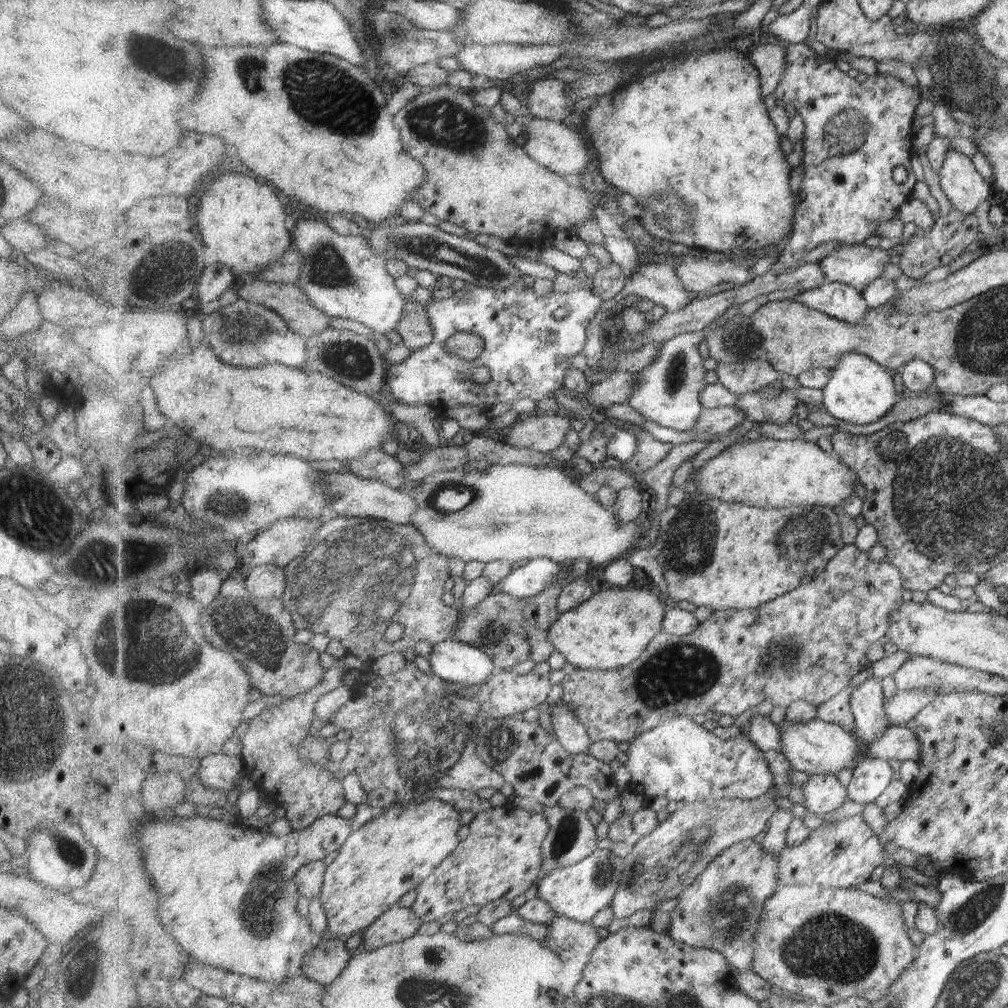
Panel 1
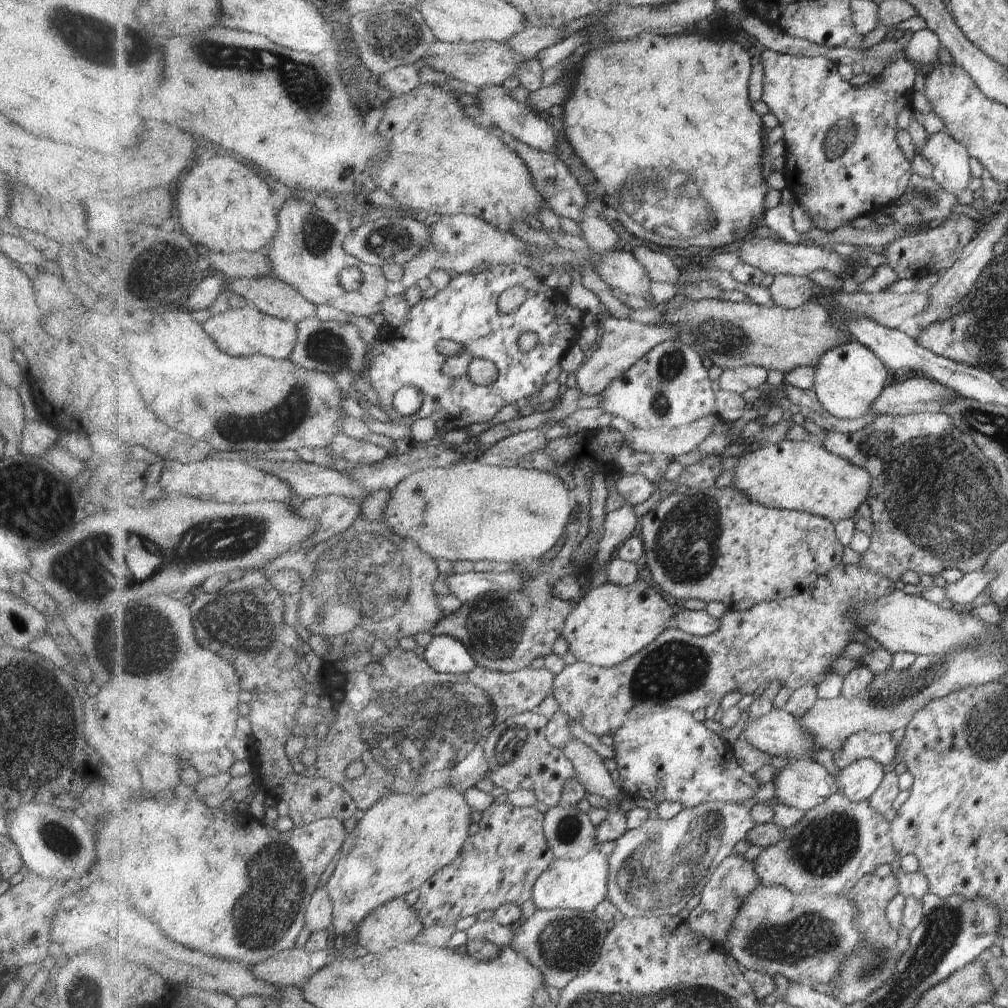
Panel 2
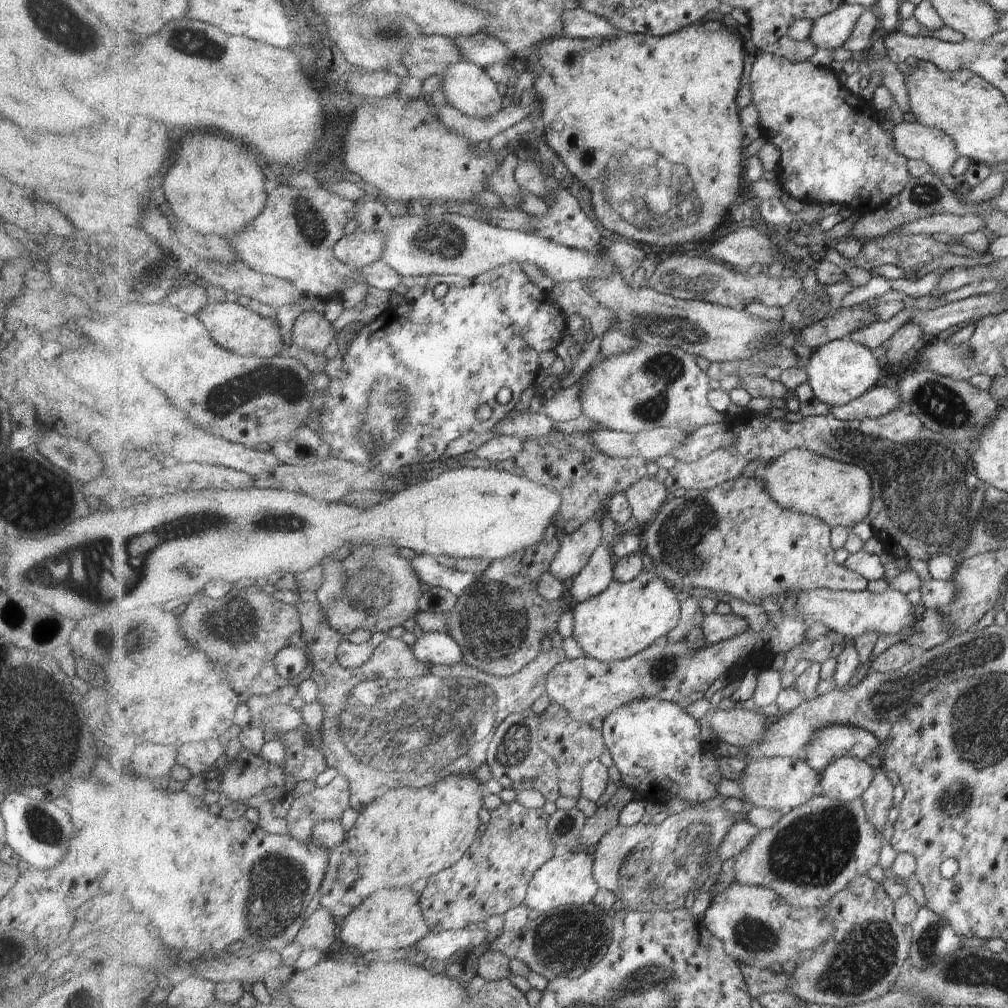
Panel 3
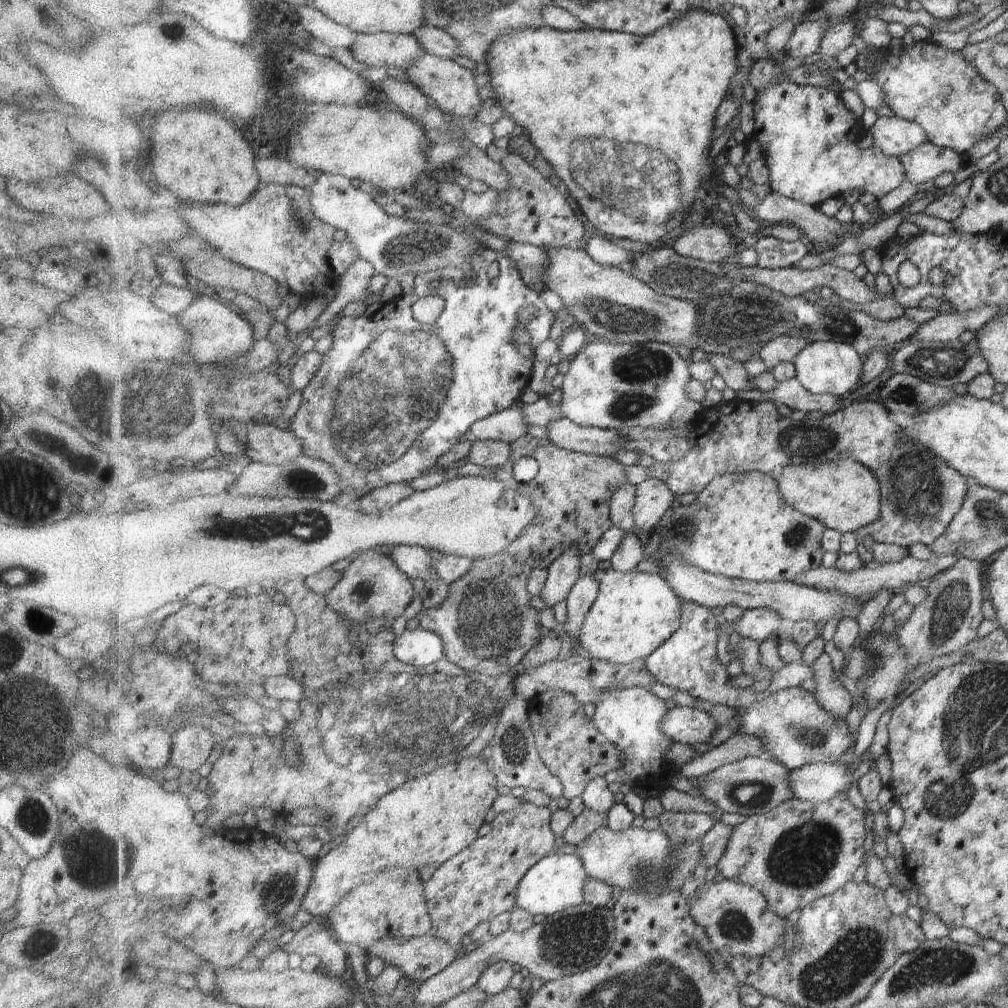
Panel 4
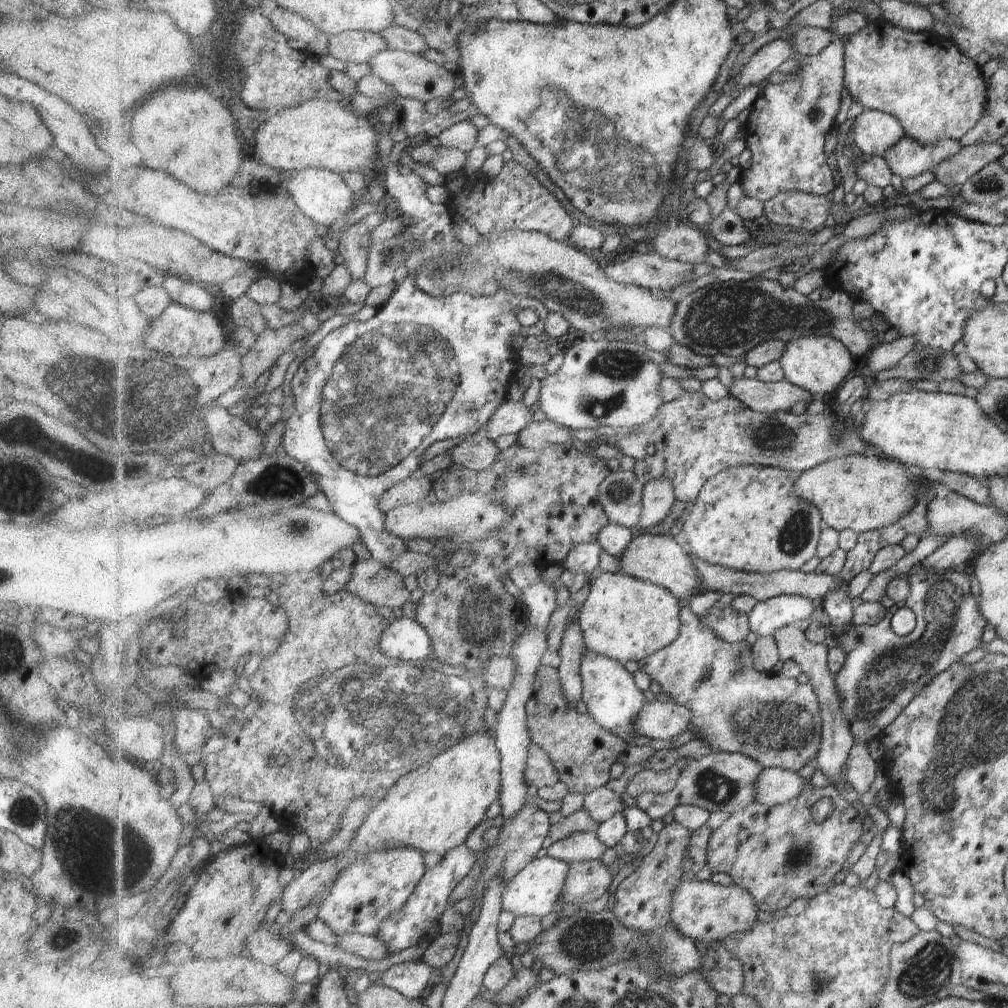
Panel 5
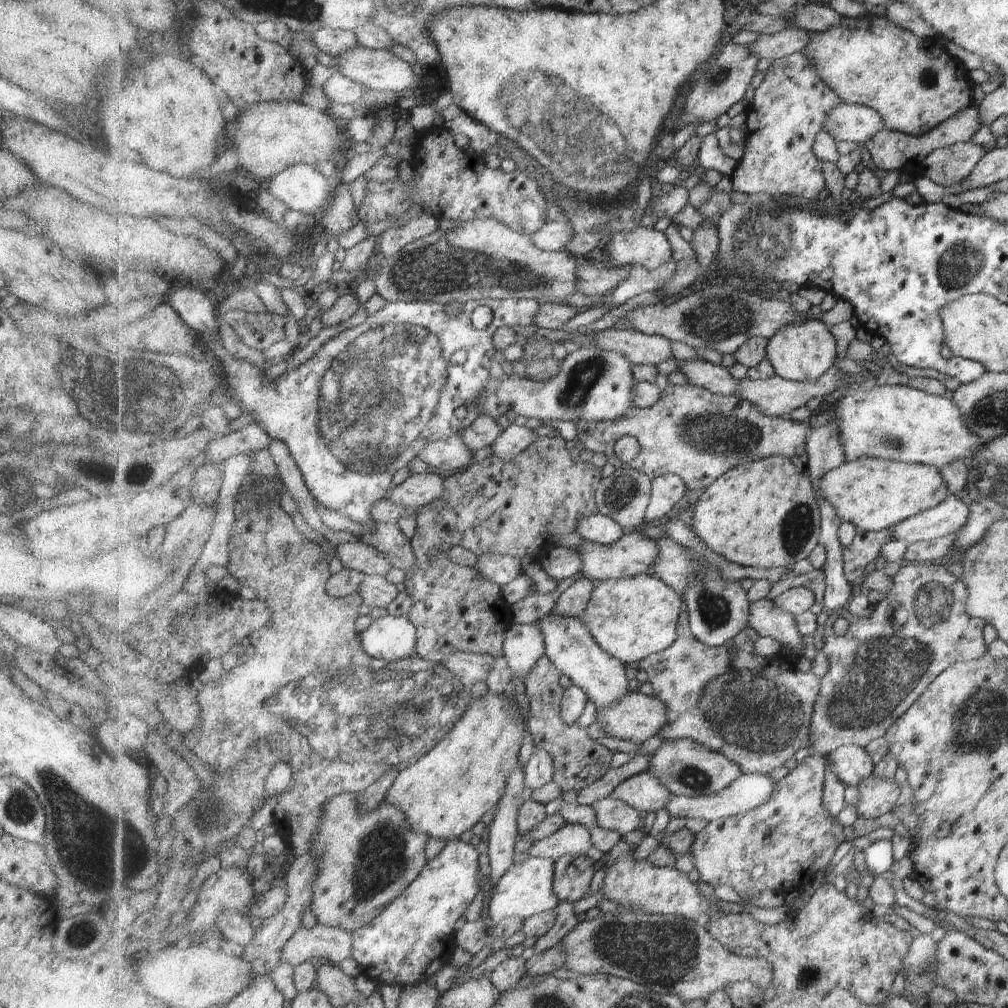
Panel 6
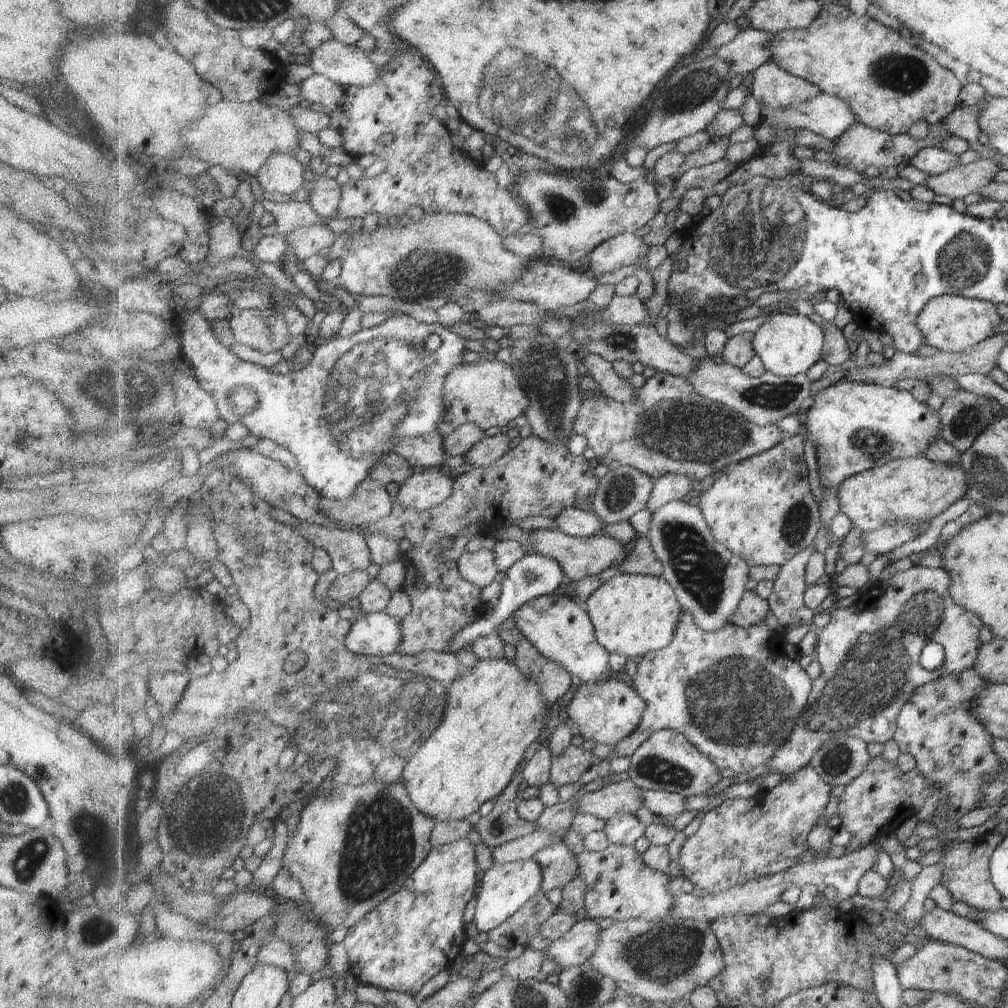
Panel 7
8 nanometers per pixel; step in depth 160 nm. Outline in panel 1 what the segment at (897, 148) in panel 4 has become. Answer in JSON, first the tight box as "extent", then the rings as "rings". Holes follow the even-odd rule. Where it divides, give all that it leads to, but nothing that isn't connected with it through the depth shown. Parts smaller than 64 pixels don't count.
{"extent":[939,146,990,214],"rings":[[[950,146],[945,151],[939,173],[939,186],[951,206],[969,214],[988,198],[990,184],[986,183],[971,164],[970,158]]]}

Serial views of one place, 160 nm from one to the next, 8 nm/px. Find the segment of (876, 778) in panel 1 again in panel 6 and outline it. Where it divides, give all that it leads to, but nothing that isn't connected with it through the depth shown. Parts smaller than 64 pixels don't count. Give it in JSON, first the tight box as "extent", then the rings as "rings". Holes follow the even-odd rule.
{"extent":[666,774,777,823],"rings":[[[743,774],[728,789],[721,790],[719,794],[713,794],[713,796],[689,798],[673,795],[666,809],[672,818],[700,819],[711,823],[721,818],[736,816],[737,814],[747,813],[758,808],[775,794],[775,788],[777,788],[777,781],[772,780],[767,774]]]}

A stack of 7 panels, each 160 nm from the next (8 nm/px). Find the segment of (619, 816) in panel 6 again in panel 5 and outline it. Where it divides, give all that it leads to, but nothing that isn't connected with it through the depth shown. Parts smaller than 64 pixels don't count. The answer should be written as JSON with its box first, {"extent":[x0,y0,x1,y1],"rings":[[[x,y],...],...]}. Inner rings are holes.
{"extent":[583,786,627,824],"rings":[[[606,786],[585,795],[584,801],[583,808],[600,824],[608,822],[615,814],[625,812],[627,808],[623,798]]]}

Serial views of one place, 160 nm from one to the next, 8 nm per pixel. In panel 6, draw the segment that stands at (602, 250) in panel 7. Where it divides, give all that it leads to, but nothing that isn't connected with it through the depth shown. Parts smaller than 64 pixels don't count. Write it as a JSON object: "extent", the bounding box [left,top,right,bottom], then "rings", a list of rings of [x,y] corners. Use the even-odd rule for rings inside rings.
{"extent":[603,227,672,271],"rings":[[[638,227],[635,231],[617,231],[603,245],[608,250],[609,263],[614,266],[642,266],[655,271],[672,260],[671,242],[663,231]]]}

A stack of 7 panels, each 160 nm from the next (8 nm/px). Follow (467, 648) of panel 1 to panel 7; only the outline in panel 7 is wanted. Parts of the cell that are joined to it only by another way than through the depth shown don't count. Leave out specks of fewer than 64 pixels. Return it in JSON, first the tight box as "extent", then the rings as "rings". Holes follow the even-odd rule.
{"extent":[345,613,403,659],"rings":[[[372,613],[352,625],[352,630],[345,638],[345,644],[354,654],[382,659],[399,650],[403,640],[401,621],[389,614]]]}

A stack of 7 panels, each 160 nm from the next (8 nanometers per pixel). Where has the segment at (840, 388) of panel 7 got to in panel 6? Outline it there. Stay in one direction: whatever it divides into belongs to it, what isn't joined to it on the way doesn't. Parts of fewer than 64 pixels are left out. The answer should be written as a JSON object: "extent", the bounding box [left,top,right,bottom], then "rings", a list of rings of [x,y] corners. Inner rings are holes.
{"extent":[834,383,987,471],"rings":[[[864,383],[861,386],[849,386],[845,395],[834,407],[836,418],[841,424],[841,440],[845,446],[846,462],[870,457],[887,461],[900,461],[909,464],[923,464],[939,471],[941,466],[951,464],[955,460],[964,462],[986,443],[987,440],[977,438],[965,423],[964,412],[956,403],[944,396],[926,394],[912,387],[892,385],[876,386]]]}

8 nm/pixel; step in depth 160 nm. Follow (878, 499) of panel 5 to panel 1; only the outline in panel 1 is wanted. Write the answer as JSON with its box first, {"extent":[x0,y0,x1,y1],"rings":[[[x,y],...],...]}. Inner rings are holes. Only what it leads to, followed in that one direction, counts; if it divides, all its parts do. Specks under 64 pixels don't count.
{"extent":[687,438,858,511],"rings":[[[759,438],[758,440],[750,443],[742,443],[739,442],[737,444],[733,444],[733,446],[726,448],[721,451],[720,454],[713,457],[711,460],[707,461],[701,468],[699,468],[700,472],[696,475],[696,478],[691,480],[691,483],[696,483],[697,488],[692,493],[687,493],[688,496],[691,496],[693,493],[705,493],[717,500],[722,500],[730,503],[745,503],[754,507],[761,507],[764,509],[780,509],[783,507],[790,507],[793,505],[817,505],[824,507],[831,507],[839,511],[843,504],[845,504],[845,500],[849,500],[851,496],[855,494],[856,483],[858,482],[858,476],[851,470],[844,462],[835,458],[833,455],[830,455],[825,450],[821,450],[816,442],[805,441],[804,439],[790,440],[790,441],[782,441],[779,439],[763,439]]]}

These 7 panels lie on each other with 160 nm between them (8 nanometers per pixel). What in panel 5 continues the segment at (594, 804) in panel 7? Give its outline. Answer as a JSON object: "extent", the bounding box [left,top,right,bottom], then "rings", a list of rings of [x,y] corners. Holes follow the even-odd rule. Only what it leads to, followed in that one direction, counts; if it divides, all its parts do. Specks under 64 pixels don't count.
{"extent":[627,757,689,801],"rings":[[[684,757],[677,761],[677,764],[669,770],[654,772],[653,770],[643,770],[635,774],[627,788],[627,794],[637,801],[637,798],[645,792],[655,792],[655,794],[666,794],[671,792],[677,785],[680,772],[689,758]]]}

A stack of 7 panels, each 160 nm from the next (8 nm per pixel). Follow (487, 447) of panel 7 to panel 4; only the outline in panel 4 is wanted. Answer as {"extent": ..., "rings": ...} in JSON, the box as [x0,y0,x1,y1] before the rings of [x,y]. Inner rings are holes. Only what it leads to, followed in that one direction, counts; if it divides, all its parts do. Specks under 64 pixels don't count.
{"extent":[545,417,631,457],"rings":[[[566,417],[545,427],[548,432],[545,439],[555,442],[557,447],[587,455],[610,457],[624,451],[626,444],[631,442],[618,436],[615,429],[580,426]]]}

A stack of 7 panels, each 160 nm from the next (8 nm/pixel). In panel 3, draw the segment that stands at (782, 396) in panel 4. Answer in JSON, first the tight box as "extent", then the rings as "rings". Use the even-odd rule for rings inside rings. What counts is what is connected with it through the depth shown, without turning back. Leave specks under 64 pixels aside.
{"extent":[829,383,900,421],"rings":[[[880,383],[875,389],[844,405],[830,407],[829,413],[842,421],[862,421],[866,418],[883,416],[899,409],[900,392],[891,385]]]}

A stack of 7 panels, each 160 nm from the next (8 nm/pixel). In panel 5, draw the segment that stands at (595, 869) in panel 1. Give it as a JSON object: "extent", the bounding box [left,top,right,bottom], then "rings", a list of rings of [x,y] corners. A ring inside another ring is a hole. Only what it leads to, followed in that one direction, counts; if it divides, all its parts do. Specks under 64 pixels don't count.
{"extent":[502,854,572,917],"rings":[[[547,854],[537,860],[533,860],[513,882],[509,882],[507,891],[502,897],[502,911],[511,912],[515,917],[537,915],[547,916],[555,910],[555,903],[563,899],[564,886],[568,880],[569,870],[572,866],[569,862],[552,858]]]}

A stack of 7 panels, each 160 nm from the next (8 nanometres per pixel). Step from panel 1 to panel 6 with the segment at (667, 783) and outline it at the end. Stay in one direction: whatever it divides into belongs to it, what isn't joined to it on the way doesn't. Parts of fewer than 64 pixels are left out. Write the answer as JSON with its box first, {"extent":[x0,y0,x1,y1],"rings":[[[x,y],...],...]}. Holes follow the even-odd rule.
{"extent":[537,610,629,711],"rings":[[[552,610],[537,623],[545,636],[546,656],[563,676],[585,690],[597,711],[611,708],[613,702],[621,702],[629,696],[627,666],[596,642],[580,617],[559,616]]]}

